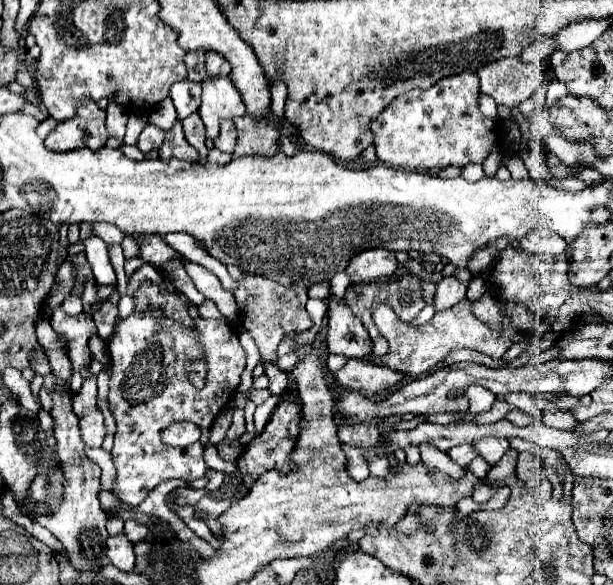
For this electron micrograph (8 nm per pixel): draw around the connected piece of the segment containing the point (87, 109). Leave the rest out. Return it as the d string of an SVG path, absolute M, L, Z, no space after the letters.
M86 99L80 103L76 115L68 121L56 125L56 129L44 139L44 145L50 151L72 151L80 147L88 147L98 151L108 141L106 131L106 111L102 111L94 101Z

